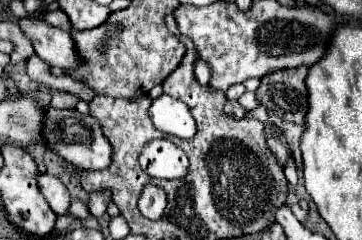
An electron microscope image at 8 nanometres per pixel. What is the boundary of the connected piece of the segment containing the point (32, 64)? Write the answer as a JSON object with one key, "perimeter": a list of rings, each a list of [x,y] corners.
{"perimeter":[[[30,56],[26,60],[26,74],[36,80],[38,84],[44,84],[52,90],[66,90],[66,92],[84,92],[84,86],[82,84],[76,84],[72,78],[70,80],[64,80],[64,76],[54,76],[50,72],[50,64],[48,62],[42,62],[38,56]]]}

